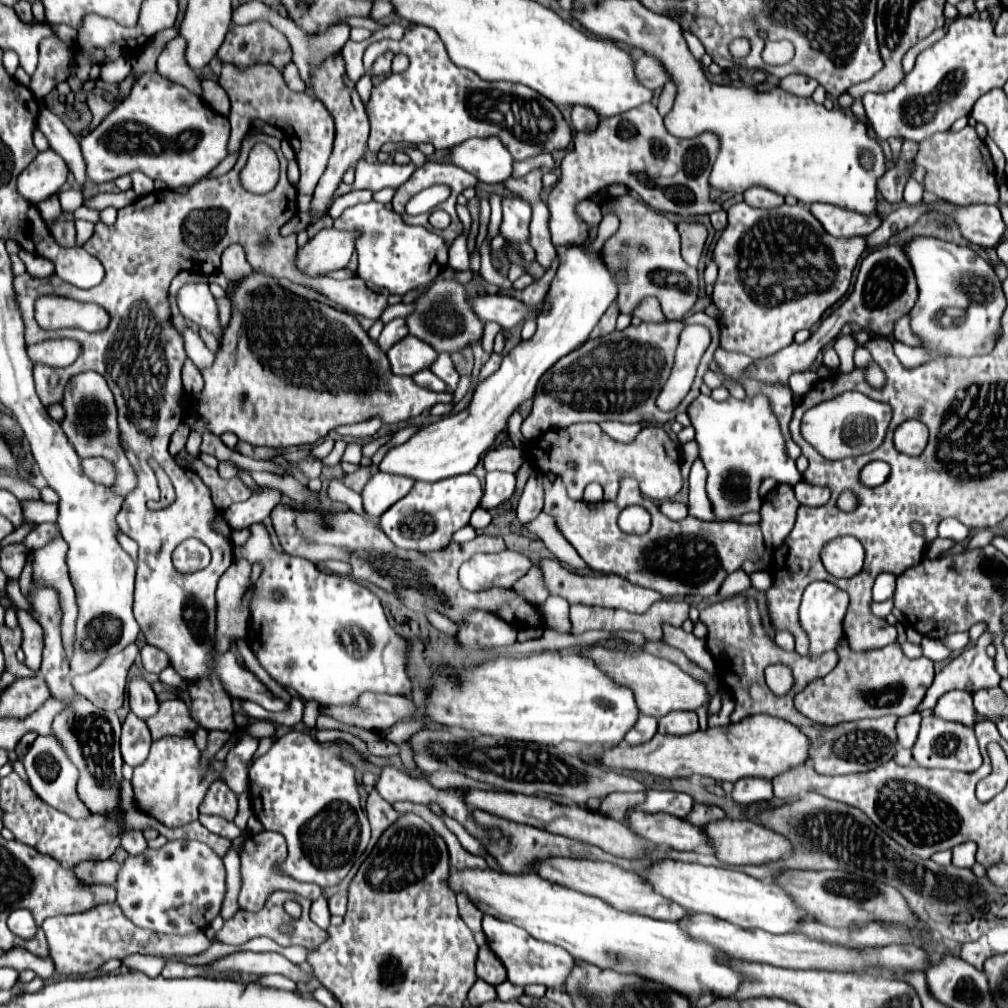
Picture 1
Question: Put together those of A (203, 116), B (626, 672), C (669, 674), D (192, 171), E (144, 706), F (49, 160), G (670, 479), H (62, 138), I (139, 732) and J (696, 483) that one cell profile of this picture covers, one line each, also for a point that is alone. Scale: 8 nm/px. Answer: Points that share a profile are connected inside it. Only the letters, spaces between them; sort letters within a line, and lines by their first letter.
A D
B C
E
F
G
H
I
J

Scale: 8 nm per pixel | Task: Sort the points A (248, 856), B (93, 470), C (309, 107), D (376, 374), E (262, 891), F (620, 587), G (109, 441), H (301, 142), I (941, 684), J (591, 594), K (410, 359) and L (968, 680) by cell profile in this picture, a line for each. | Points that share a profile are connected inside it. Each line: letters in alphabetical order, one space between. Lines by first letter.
A E
B
C H
D
F J
G
I L
K

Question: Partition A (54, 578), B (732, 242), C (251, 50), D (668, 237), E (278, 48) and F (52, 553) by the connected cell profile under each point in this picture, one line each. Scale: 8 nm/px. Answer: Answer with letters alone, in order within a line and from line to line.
A F
B
C E
D

